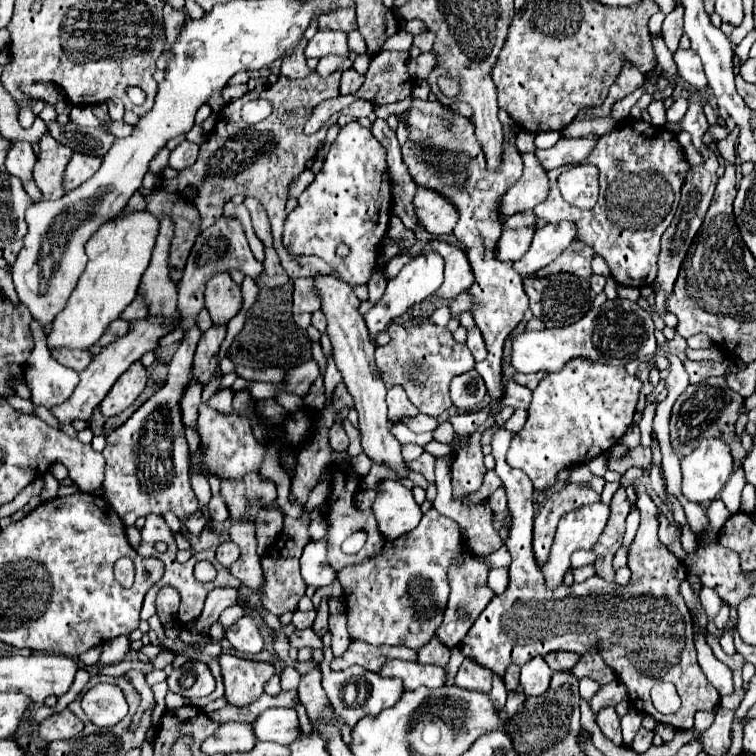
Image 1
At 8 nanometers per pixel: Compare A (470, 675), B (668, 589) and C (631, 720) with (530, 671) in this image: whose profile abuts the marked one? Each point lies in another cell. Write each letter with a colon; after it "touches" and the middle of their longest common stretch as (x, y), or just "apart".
A: apart
B: touches (533, 658)
C: apart

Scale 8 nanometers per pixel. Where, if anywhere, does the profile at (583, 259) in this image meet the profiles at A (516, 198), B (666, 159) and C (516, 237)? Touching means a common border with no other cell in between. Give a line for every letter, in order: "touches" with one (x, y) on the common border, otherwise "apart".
A: apart
B: touches (588, 244)
C: apart

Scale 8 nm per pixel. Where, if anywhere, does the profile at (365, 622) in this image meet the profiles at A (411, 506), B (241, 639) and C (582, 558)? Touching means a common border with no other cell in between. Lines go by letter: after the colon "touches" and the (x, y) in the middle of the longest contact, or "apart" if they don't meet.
A: touches (409, 531)
B: apart
C: apart

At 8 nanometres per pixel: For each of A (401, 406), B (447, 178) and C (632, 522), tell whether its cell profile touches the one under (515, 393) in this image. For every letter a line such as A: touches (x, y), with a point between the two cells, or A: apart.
A: apart
B: touches (503, 393)
C: apart

